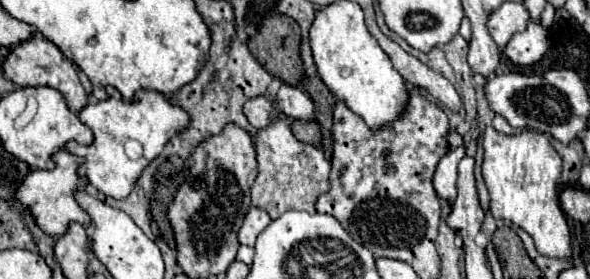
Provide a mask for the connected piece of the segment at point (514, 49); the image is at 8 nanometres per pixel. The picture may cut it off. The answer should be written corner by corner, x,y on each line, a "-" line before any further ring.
529,23
529,27
517,33
505,47
505,55
515,65
533,65
537,63
549,47
547,29
537,23

